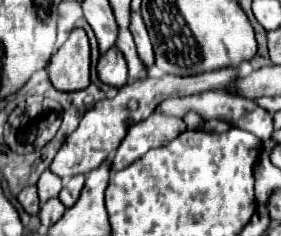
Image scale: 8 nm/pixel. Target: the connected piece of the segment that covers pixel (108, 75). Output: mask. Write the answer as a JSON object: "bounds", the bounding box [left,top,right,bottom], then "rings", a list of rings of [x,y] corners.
{"bounds":[96,47,128,87],"rings":[[[118,47],[108,49],[96,65],[98,71],[98,79],[106,85],[112,87],[122,87],[128,79],[128,67],[126,67],[126,59],[122,57],[122,51]]]}

